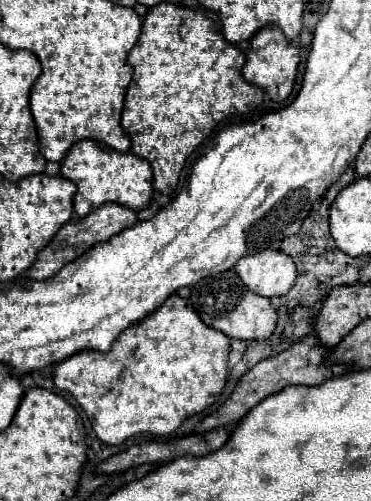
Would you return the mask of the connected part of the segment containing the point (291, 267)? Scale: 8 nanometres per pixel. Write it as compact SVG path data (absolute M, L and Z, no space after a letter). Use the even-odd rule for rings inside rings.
M264 249L258 255L246 255L236 263L242 283L262 297L280 297L296 281L296 265L282 251Z

